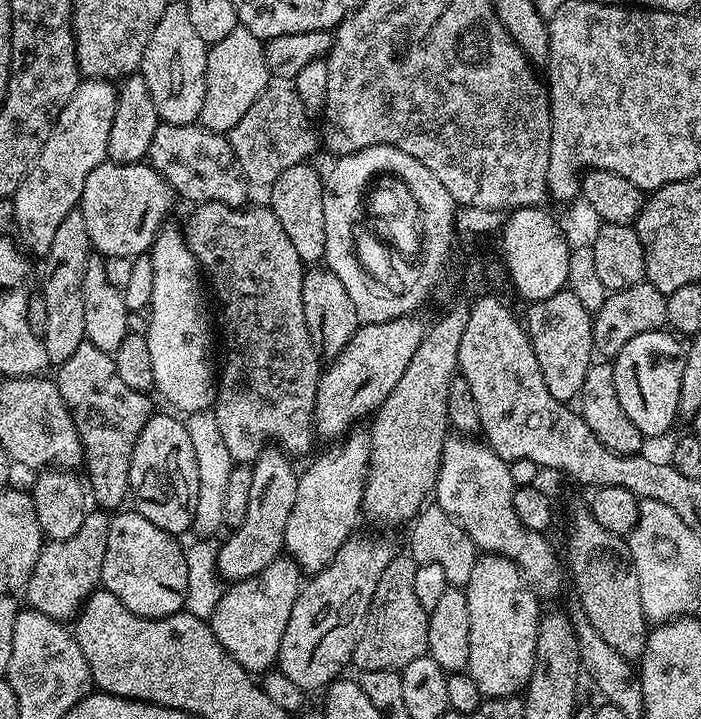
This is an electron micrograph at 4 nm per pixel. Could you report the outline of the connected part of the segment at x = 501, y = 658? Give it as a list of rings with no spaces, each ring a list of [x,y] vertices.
[[[484,554],[477,559],[474,570],[470,573],[470,582],[464,585],[463,590],[466,594],[466,606],[470,606],[470,662],[466,669],[468,675],[474,678],[481,697],[484,698],[523,693],[534,670],[534,646],[542,615],[541,601],[533,592],[532,585],[506,557]]]

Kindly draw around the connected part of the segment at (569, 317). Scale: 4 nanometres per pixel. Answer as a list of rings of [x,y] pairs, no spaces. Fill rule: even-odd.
[[[569,290],[550,294],[550,298],[545,300],[531,301],[527,308],[526,331],[532,343],[534,358],[538,358],[546,390],[550,390],[550,394],[559,400],[575,401],[582,390],[582,382],[586,382],[586,370],[594,363],[593,313],[588,312]]]

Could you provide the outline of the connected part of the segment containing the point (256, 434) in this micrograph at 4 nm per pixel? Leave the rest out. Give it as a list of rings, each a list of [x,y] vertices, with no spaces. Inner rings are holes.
[[[206,202],[197,204],[191,210],[192,217],[188,220],[186,235],[188,245],[194,254],[194,258],[200,263],[203,275],[212,279],[212,288],[216,291],[216,300],[224,304],[224,321],[219,321],[218,328],[224,331],[224,369],[221,367],[218,372],[218,387],[214,401],[214,411],[216,421],[222,430],[222,438],[226,441],[226,450],[230,450],[233,461],[236,464],[251,465],[252,461],[258,458],[258,454],[265,448],[269,442],[275,442],[279,447],[288,453],[289,457],[297,458],[303,452],[308,452],[312,448],[314,441],[314,421],[316,419],[316,395],[318,394],[318,382],[322,371],[322,357],[312,345],[310,330],[306,326],[306,314],[302,310],[302,282],[306,265],[298,258],[294,251],[290,238],[286,238],[286,230],[282,230],[282,222],[274,218],[271,207],[252,208],[245,206],[242,208],[231,208],[222,202]]]

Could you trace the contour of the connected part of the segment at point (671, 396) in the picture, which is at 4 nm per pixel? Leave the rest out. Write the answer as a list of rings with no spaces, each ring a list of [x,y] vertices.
[[[661,330],[658,332],[647,332],[646,334],[638,334],[638,338],[630,338],[630,342],[626,342],[626,346],[622,346],[622,350],[614,357],[612,369],[614,370],[614,386],[618,390],[618,402],[622,402],[622,410],[626,410],[626,414],[630,417],[630,422],[634,422],[634,426],[638,426],[638,430],[646,438],[652,436],[660,436],[663,432],[668,432],[672,428],[672,423],[677,423],[678,420],[678,390],[682,386],[682,366],[684,365],[685,349],[680,348],[681,341],[677,339],[671,331]]]

